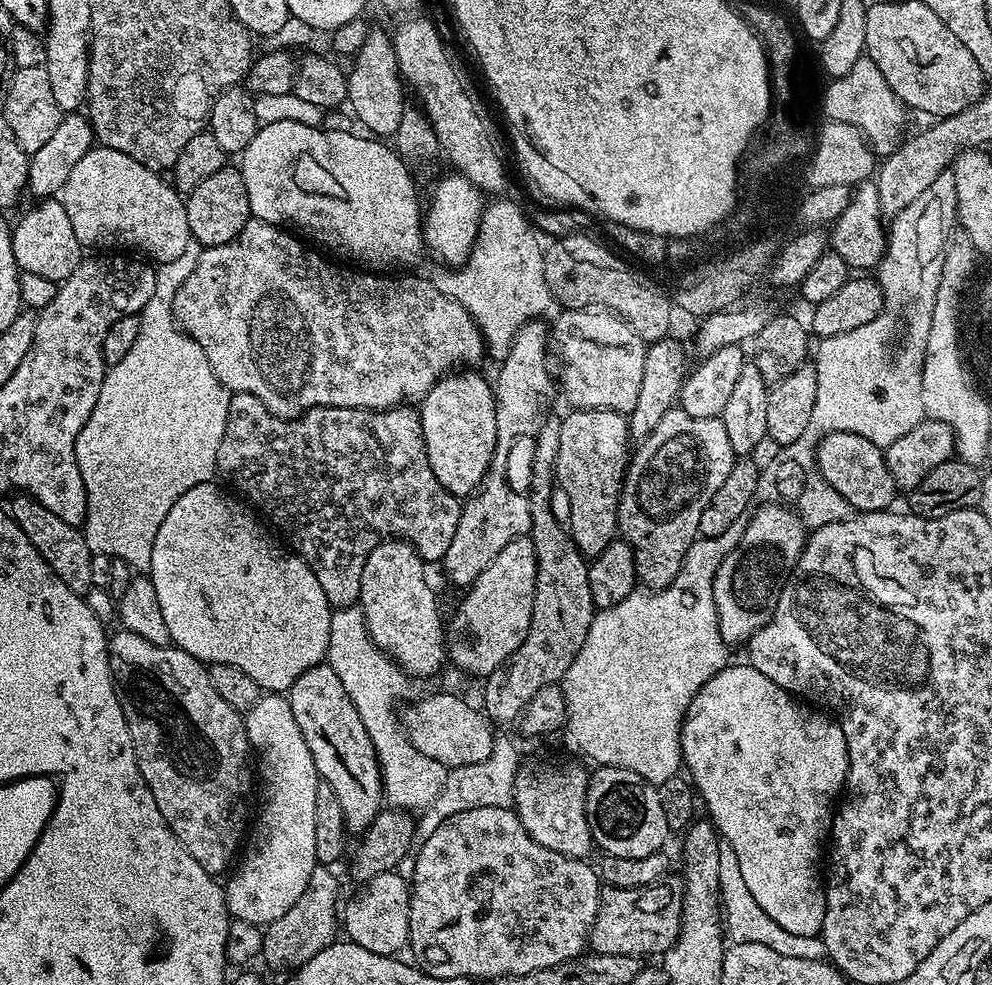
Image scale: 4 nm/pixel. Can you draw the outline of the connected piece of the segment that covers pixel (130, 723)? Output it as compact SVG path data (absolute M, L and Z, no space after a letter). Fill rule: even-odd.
M117 630L116 633L111 633L108 642L108 665L112 671L116 694L120 697L120 705L122 706L122 714L126 718L126 726L130 730L130 742L134 742L136 765L150 790L150 794L154 794L154 802L158 802L158 810L162 810L162 818L166 818L166 826L170 826L170 830L176 835L178 842L182 842L182 846L188 851L190 858L194 858L194 862L198 862L198 866L202 866L213 874L220 874L220 871L228 863L230 863L229 865L233 863L234 857L237 855L238 849L246 836L244 823L247 820L249 823L250 820L250 812L248 816L248 795L252 792L254 772L253 769L252 772L248 769L250 745L248 735L244 729L244 716L235 712L230 706L226 706L226 702L222 702L218 690L214 690L214 686L210 686L207 667L201 661L195 660L193 656L186 654L182 649L175 646L158 646L154 642L146 642L146 638L138 638L138 634L133 632Z

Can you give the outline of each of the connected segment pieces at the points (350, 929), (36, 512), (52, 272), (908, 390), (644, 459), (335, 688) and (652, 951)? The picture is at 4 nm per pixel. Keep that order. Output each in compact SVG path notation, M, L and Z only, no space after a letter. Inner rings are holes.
M399 871L383 872L373 879L365 881L361 888L346 904L343 905L341 923L343 933L351 943L362 946L364 950L369 950L372 954L382 954L383 956L396 956L400 950L407 947L409 936L409 894L411 892L409 881L400 876Z
M16 494L11 497L11 500L10 515L14 518L14 522L18 522L18 526L26 534L26 538L30 538L34 550L38 550L38 554L42 554L42 558L51 566L54 574L58 574L58 578L62 578L62 582L66 582L66 586L70 586L70 590L81 594L88 593L93 587L91 582L93 554L83 531L70 526L70 522L62 522L62 518L58 518L58 514L46 510L46 506L42 506L42 502L38 502L33 496Z
M56 198L41 199L20 221L15 221L12 241L14 242L14 258L21 272L38 274L41 278L55 282L68 280L70 274L78 270L82 259L82 247L78 238L74 236L69 215Z
M955 195L930 196L923 202L917 203L914 210L909 211L907 215L898 215L891 221L890 231L886 236L886 255L878 268L878 272L889 276L892 280L908 280L908 288L900 292L901 298L908 301L897 312L885 310L877 316L874 322L866 326L858 326L858 330L846 330L846 334L823 337L817 348L815 345L817 393L806 435L808 440L812 439L812 442L819 441L820 437L829 436L832 432L849 432L862 434L866 438L887 446L898 442L902 434L910 434L914 426L918 426L926 419L922 402L924 355L930 333L935 296L938 294L939 280L943 274L947 234L949 229L957 223ZM896 336L900 339L900 356L896 356L895 350L892 349Z
M674 406L666 414L662 414L662 422L658 422L658 426L654 426L654 430L650 430L650 434L635 445L628 461L628 470L624 474L624 486L620 490L620 501L616 507L616 523L619 535L634 550L636 578L645 589L665 588L674 582L674 578L678 578L692 541L697 539L700 531L702 510L706 510L710 498L714 498L718 486L722 486L722 481L726 479L726 474L730 474L730 470L736 465L737 459L736 451L730 446L730 437L726 435L726 426L719 418L693 418L691 414L686 414L686 410L682 410L679 406Z
M327 662L315 664L292 683L286 699L290 710L294 710L294 722L298 722L302 738L306 738L306 746L310 746L317 774L320 779L330 782L342 806L345 826L349 833L363 834L385 803L384 777L374 742L370 742L370 734L366 734L362 718L358 718L358 710L354 710L354 702L350 702L346 686L342 686L338 674L334 674Z
M657 882L651 886L637 888L605 887L600 893L598 914L588 935L591 951L606 954L630 954L647 958L659 957L668 951L678 938L680 923L684 915L684 893L681 885Z

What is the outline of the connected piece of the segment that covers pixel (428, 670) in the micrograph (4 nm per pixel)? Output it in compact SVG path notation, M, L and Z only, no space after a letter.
M403 538L383 540L374 546L374 550L370 550L370 558L366 558L366 566L362 566L358 606L364 612L366 630L373 642L392 657L409 678L432 676L444 662L446 664L446 628L443 621L440 622L440 604L424 568L426 562L417 554L416 547Z

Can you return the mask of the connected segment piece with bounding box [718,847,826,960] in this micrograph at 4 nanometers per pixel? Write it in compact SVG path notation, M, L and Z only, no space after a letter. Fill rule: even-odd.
M725 847L722 852L722 863L718 866L720 875L720 903L722 905L722 923L726 936L731 943L758 942L762 946L770 946L770 950L778 950L778 954L786 954L790 958L806 958L807 960L825 959L824 942L820 936L803 936L790 934L790 930L782 930L758 902L754 902L754 894L746 887L742 879L742 870L738 870L738 858L734 858L734 850Z

